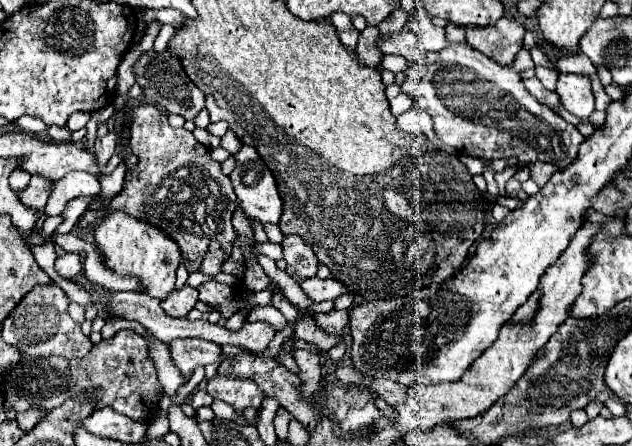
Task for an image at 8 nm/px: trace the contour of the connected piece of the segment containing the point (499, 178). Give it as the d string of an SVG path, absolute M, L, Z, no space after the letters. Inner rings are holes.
M513 165L495 174L494 178L498 184L499 193L502 196L509 197L507 192L505 191L505 186L507 181L515 174L516 170L517 170L517 166Z

